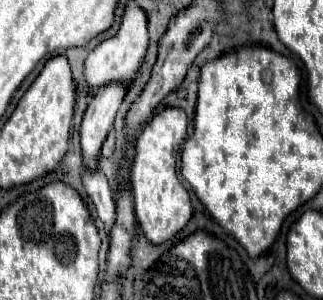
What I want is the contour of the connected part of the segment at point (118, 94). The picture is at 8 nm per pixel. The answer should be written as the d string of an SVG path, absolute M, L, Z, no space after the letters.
M111 84L99 90L91 98L91 104L81 122L81 154L83 166L87 170L97 170L101 158L101 146L113 128L115 114L125 98L125 88L121 84Z

